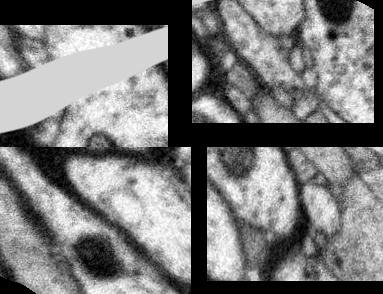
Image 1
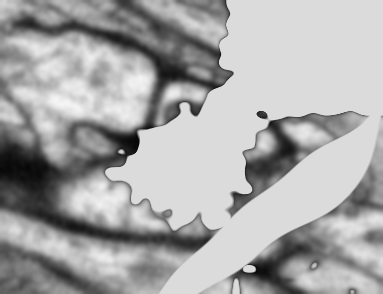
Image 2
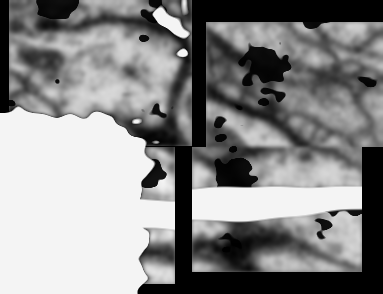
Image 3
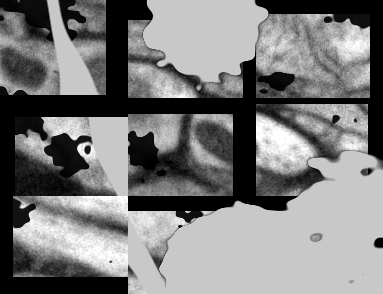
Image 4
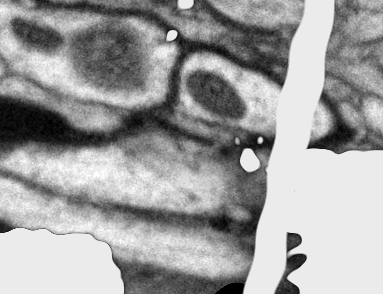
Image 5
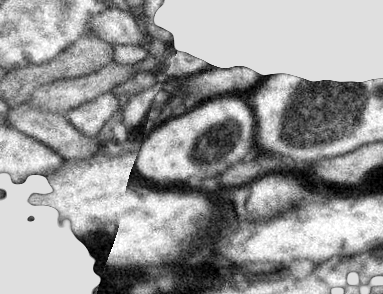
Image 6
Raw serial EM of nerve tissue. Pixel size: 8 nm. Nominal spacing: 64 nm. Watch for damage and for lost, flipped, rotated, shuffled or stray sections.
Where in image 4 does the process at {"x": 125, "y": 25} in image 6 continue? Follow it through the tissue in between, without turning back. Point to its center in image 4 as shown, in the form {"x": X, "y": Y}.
{"x": 357, "y": 77}

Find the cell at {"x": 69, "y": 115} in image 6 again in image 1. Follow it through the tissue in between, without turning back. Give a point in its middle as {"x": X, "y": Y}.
{"x": 318, "y": 207}

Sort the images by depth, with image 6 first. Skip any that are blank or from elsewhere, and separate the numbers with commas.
6, 5, 4, 3, 2, 1

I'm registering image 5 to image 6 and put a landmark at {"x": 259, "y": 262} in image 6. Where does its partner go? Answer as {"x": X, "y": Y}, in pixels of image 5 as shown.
{"x": 169, "y": 213}

